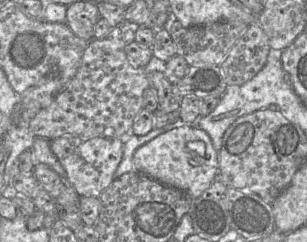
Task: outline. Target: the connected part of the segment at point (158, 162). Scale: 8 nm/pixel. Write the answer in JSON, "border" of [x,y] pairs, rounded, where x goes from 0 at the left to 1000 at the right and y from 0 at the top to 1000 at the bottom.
{"border":[[[603,517],[537,545],[466,599],[433,640],[446,711],[603,793],[622,822],[648,814],[707,740],[710,628],[684,562],[658,533]]]}

